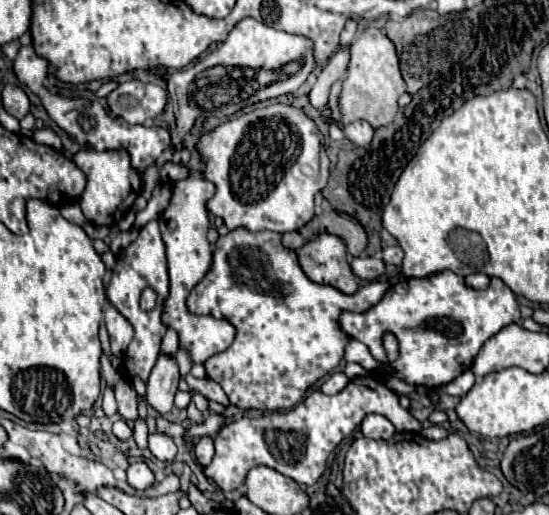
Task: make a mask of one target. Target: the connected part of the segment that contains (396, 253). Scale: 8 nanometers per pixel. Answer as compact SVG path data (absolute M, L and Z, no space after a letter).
M389 246L389 248L383 248L383 262L385 264L395 264L399 266L403 262L403 250L399 246Z

